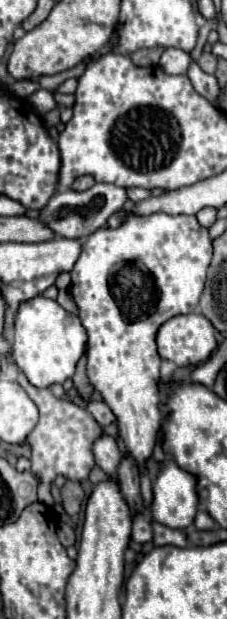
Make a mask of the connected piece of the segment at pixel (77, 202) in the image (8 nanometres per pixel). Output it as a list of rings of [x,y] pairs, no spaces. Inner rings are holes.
[[[94,183],[86,191],[66,189],[66,191],[58,191],[50,197],[50,201],[40,209],[38,221],[42,225],[46,225],[48,229],[52,229],[52,233],[56,237],[86,239],[88,235],[92,235],[94,231],[104,227],[108,223],[108,217],[114,215],[116,211],[120,211],[126,201],[128,201],[126,189],[110,185],[110,183]]]

